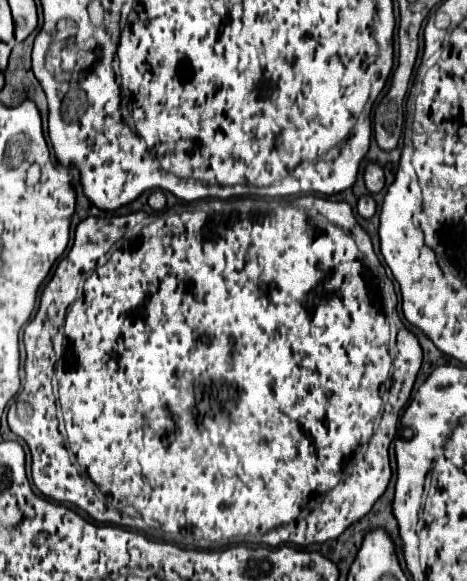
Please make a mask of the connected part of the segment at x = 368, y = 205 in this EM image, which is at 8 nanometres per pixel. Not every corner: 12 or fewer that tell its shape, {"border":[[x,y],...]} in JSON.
{"border":[[369,194],[359,196],[357,212],[363,218],[375,214],[375,200]]}

